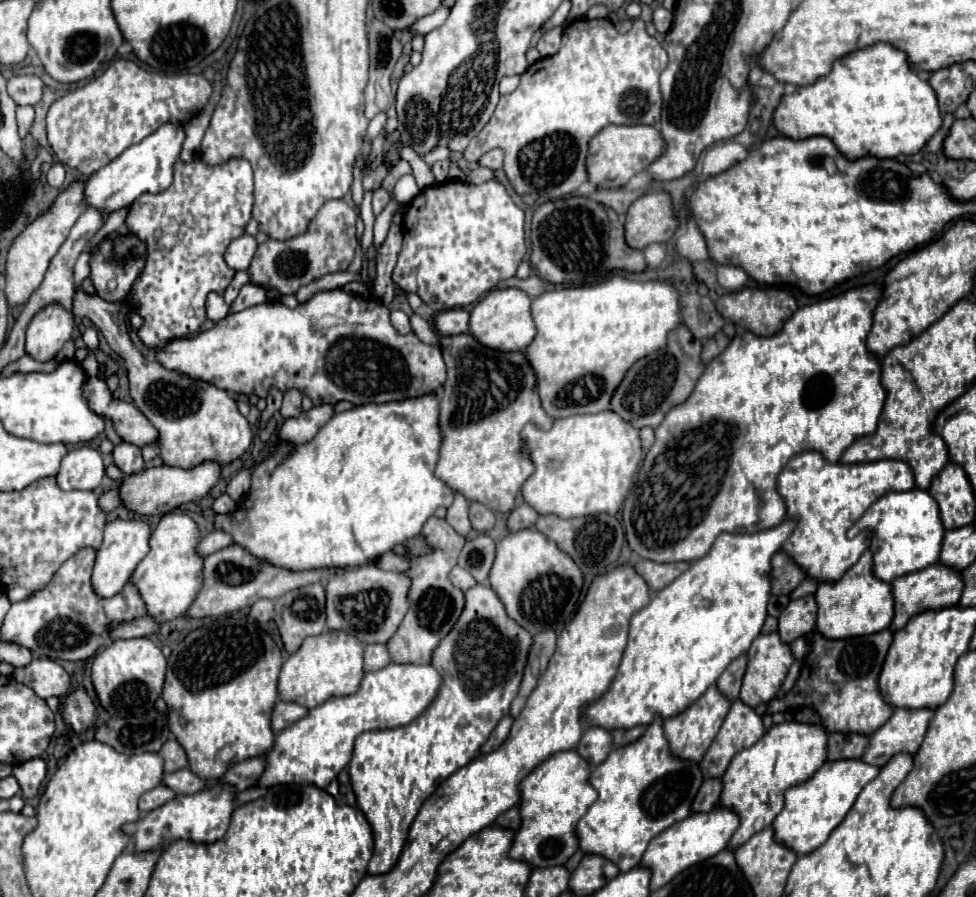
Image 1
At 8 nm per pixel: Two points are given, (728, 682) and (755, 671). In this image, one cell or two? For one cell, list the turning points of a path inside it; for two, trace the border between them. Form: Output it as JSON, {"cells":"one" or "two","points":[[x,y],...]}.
{"cells":"two","points":[[739,699],[742,680],[744,679],[744,674],[746,673],[747,655]]}

